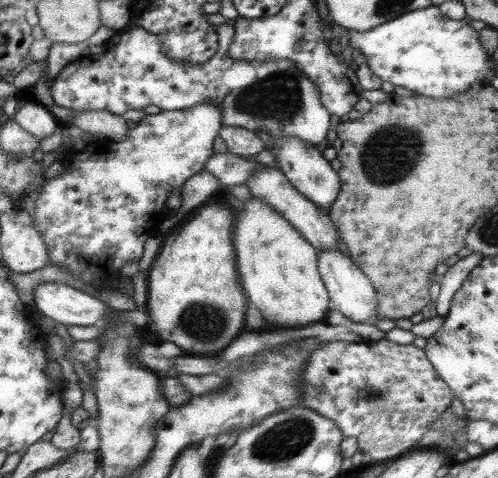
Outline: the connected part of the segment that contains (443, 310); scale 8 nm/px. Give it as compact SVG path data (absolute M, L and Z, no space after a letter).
M472 252L448 267L439 281L440 289L435 298L436 316L441 318L446 316L453 293L461 286L469 271L479 264L482 257L482 254Z

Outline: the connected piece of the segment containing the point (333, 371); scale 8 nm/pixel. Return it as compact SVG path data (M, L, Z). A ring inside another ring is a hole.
M385 338L377 341L367 340L362 343L327 341L319 344L307 356L307 362L301 368L301 376L298 376L298 392L301 395L303 407L311 409L317 414L332 420L335 426L341 431L342 436L354 438L358 446L358 451L361 454L366 454L373 462L377 462L377 460L381 460L381 462L393 460L406 451L409 451L419 438L431 428L431 425L441 416L441 413L449 408L452 398L450 388L435 373L432 365L427 361L423 350L420 350L413 344L405 346L394 344L393 342L389 342L389 340L385 340Z

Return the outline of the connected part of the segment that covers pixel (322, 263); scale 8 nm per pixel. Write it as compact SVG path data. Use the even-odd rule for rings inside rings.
M321 249L317 251L317 270L324 287L328 292L331 307L337 309L350 323L367 322L374 315L376 296L369 279L357 268L350 257L337 249Z

